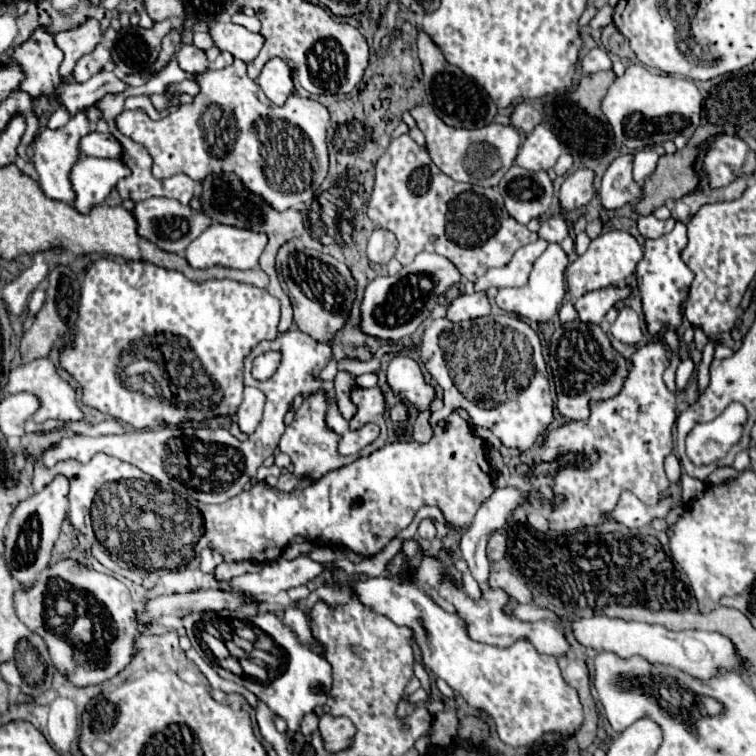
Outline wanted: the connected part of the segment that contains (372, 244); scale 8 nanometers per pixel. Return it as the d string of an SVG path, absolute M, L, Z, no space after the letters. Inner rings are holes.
M375 230L369 238L369 246L367 246L367 256L371 262L375 264L387 264L397 248L397 240L393 238L391 232L387 230Z

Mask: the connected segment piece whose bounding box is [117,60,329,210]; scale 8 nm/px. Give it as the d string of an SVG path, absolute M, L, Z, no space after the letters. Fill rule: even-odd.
M235 60L231 66L223 70L205 70L195 74L199 84L199 94L193 98L191 104L179 106L175 112L161 120L151 120L141 108L139 110L123 110L117 116L117 128L121 134L129 136L133 142L143 144L143 148L153 158L153 176L155 178L169 178L173 174L187 174L189 178L201 182L209 172L235 172L247 190L253 194L261 194L265 202L269 202L275 210L287 210L299 202L307 202L315 196L317 188L327 176L329 158L327 158L327 124L329 124L329 110L299 94L291 94L283 106L275 106L263 94L263 90L247 76L247 64Z

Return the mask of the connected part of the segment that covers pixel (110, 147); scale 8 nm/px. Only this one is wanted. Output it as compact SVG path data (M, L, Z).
M97 130L81 138L79 150L85 156L97 156L97 158L119 158L121 156L119 142L111 134L101 134Z

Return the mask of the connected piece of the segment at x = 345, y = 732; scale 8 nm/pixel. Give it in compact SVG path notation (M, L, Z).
M331 714L321 716L319 730L331 752L337 752L337 750L343 750L345 746L349 746L351 738L355 734L355 726L347 718L343 718L343 716L335 718Z

